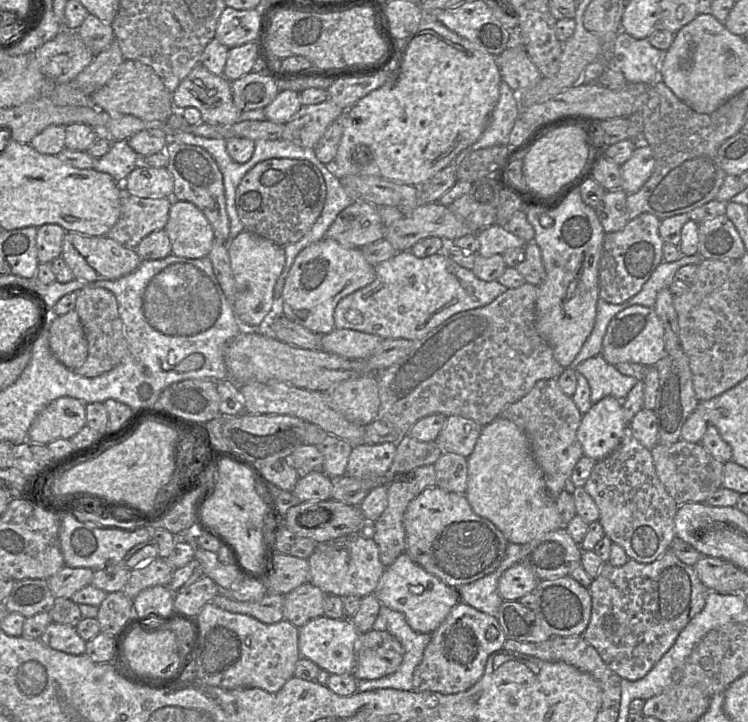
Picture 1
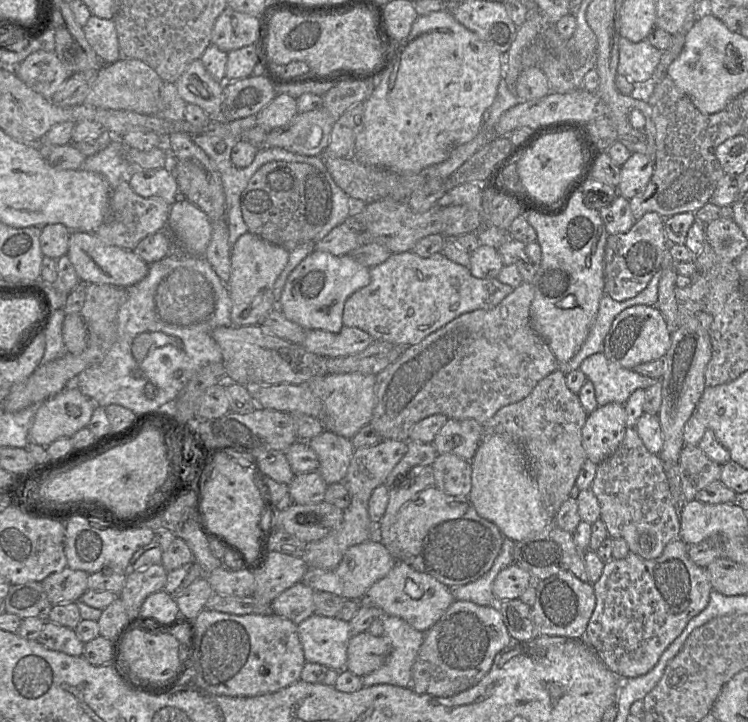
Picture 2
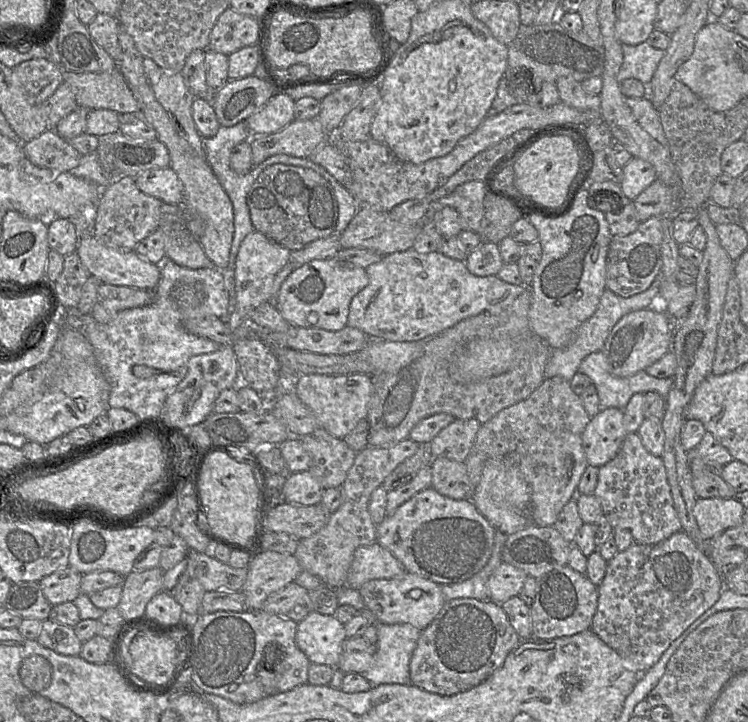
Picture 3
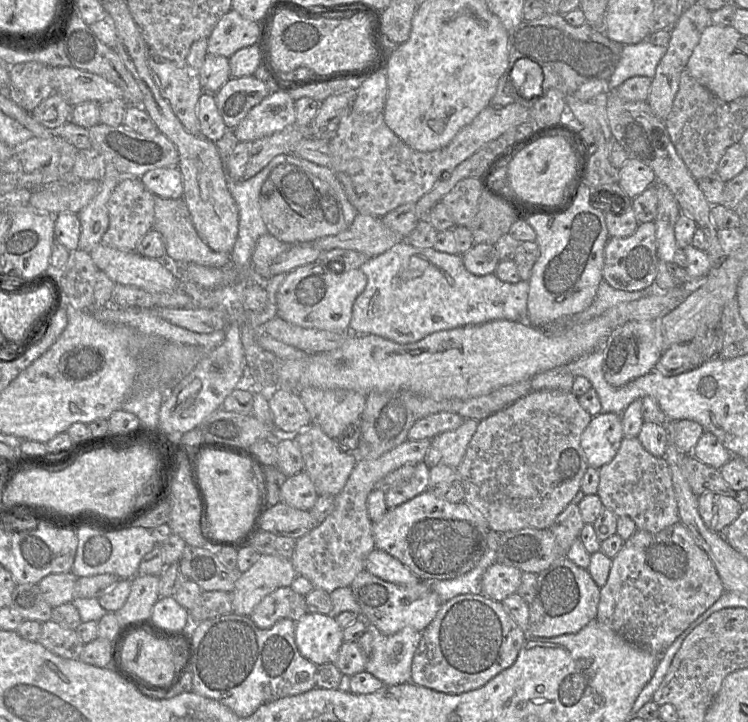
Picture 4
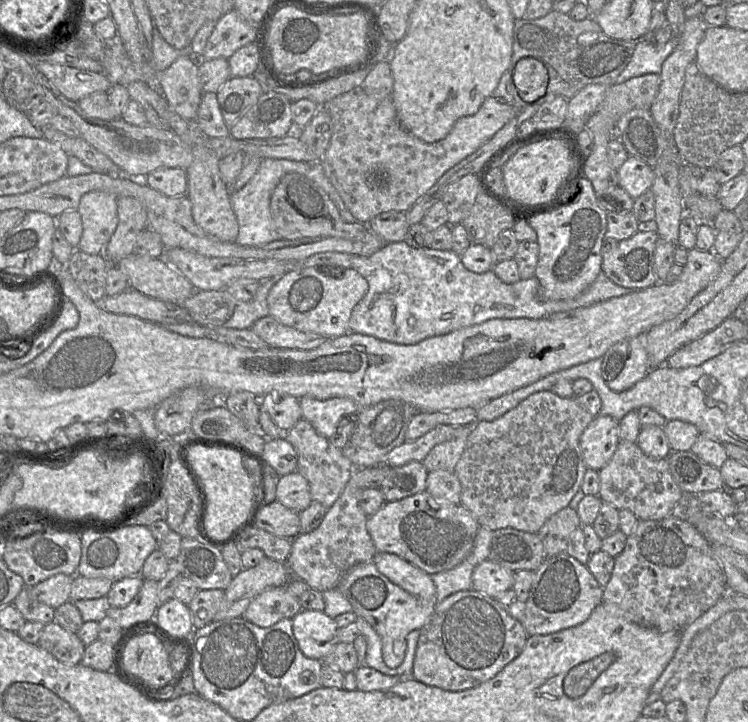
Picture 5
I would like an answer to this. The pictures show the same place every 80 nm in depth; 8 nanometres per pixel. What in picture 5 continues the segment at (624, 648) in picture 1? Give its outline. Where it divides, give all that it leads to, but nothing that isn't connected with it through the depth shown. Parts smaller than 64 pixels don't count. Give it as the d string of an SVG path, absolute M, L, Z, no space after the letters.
M679 516L638 520L633 532L627 536L624 549L614 558L611 577L603 588L602 603L628 621L661 632L683 630L730 592L708 540L694 525Z

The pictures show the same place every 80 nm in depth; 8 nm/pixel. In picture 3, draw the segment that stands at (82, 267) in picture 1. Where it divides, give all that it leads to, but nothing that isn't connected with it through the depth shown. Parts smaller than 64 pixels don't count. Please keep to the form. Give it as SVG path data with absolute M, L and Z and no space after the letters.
M82 236L75 252L90 276L97 278L102 284L154 291L161 277L160 265L148 262L135 250L116 249L105 245L94 236Z

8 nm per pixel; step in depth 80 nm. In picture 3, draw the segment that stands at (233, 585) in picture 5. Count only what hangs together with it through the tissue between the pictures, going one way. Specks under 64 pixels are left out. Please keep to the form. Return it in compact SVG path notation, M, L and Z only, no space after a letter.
M257 552L247 567L247 578L241 591L246 599L246 610L261 610L270 594L294 582L302 571L294 555Z

